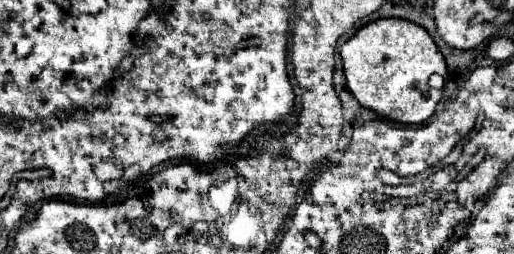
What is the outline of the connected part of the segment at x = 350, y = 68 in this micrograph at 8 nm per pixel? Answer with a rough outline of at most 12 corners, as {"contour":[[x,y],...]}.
{"contour":[[402,18],[342,46],[364,108],[406,124],[434,114],[448,74],[430,34]]}

